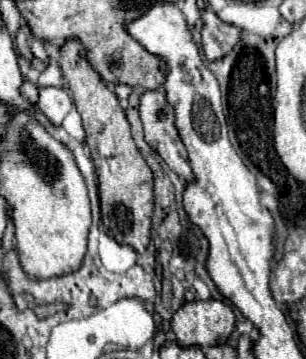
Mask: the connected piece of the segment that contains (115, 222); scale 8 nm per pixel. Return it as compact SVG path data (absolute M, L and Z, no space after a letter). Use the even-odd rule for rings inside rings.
M68 40L62 48L62 72L68 80L68 88L74 98L74 106L82 116L86 130L86 144L90 148L100 192L102 228L120 244L132 246L136 252L144 252L150 242L150 218L154 208L152 198L152 170L140 156L132 136L124 110L118 104L116 94L100 80L84 56L84 48L78 40Z

